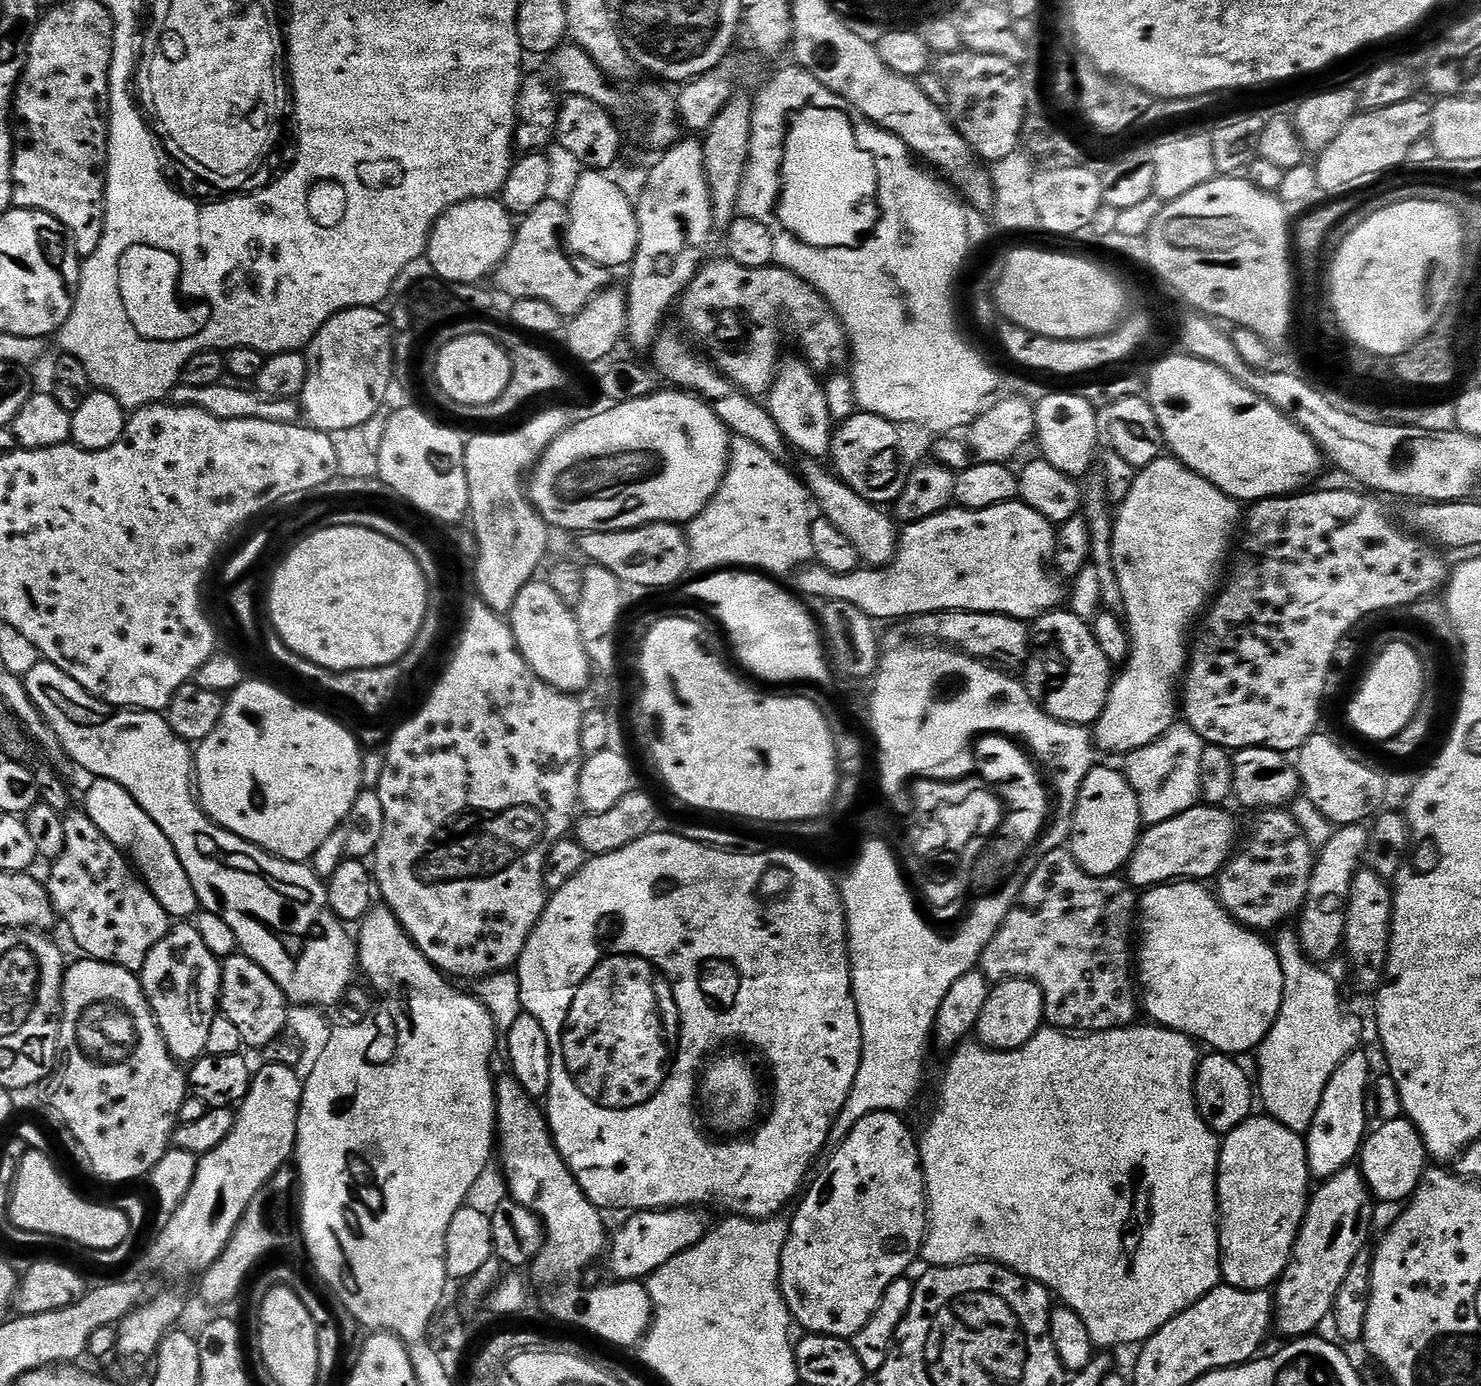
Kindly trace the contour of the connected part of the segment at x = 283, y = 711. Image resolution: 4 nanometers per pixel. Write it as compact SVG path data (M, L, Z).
M245 679L243 684L239 684L225 699L222 718L218 726L205 740L199 741L194 752L194 784L198 789L198 799L200 807L215 824L232 832L235 836L240 836L243 840L249 840L251 844L256 844L271 856L279 856L282 860L294 860L297 862L311 861L312 856L334 834L347 820L350 810L354 806L354 798L358 798L360 789L364 787L362 778L362 745L351 731L348 732L332 716L327 716L324 712L319 712L316 708L307 708L304 704L295 704L286 693L280 688L275 688L272 684L263 684L260 680Z

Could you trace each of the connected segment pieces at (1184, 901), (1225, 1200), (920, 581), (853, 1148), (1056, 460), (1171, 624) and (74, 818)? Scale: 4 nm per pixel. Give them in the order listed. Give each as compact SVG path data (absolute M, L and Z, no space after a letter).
M1177 880L1171 884L1159 884L1157 888L1147 889L1138 900L1138 988L1142 993L1142 1008L1148 1011L1148 1016L1153 1025L1161 1028L1169 1028L1175 1032L1181 1032L1192 1037L1201 1045L1209 1044L1209 1049L1220 1054L1237 1054L1236 1052L1248 1052L1259 1049L1260 1043L1266 1038L1266 1034L1274 1026L1274 1022L1280 1017L1280 1007L1284 997L1284 979L1282 978L1282 966L1275 947L1268 944L1263 935L1245 928L1239 924L1233 916L1220 904L1219 899L1211 891L1207 892L1205 885L1190 880Z
M1267 1114L1253 1115L1245 1124L1241 1124L1223 1137L1220 1146L1220 1172L1216 1176L1216 1199L1218 1201L1218 1227L1220 1230L1220 1274L1223 1283L1229 1288L1242 1288L1246 1292L1259 1292L1273 1287L1288 1269L1288 1262L1292 1258L1292 1247L1296 1245L1296 1235L1304 1225L1304 1213L1308 1211L1310 1203L1310 1188L1308 1192L1308 1146L1305 1137L1299 1132L1282 1126L1282 1122L1273 1120Z
M1013 502L1011 504L999 504L998 506L990 506L982 510L970 510L953 506L944 512L934 514L934 518L926 518L922 522L914 522L907 525L899 533L896 541L896 553L891 564L883 568L873 568L871 566L861 566L855 568L850 574L834 574L834 570L826 570L823 566L813 563L811 566L804 566L795 573L796 584L808 596L813 596L816 600L824 600L823 602L850 602L850 606L858 606L858 610L862 610L862 614L866 614L871 620L883 622L883 620L900 620L920 615L930 615L932 612L997 612L998 614L1006 614L1013 616L1025 622L1034 622L1039 616L1059 609L1060 604L1065 603L1066 588L1059 584L1056 571L1056 550L1058 547L1057 529L1046 518L1042 518L1042 514L1038 514L1038 510L1034 510L1030 506L1026 506L1022 502Z
M872 1112L866 1118L855 1121L851 1125L852 1133L844 1140L844 1145L832 1156L832 1181L828 1184L828 1193L824 1201L817 1206L816 1212L801 1218L797 1224L791 1225L788 1233L788 1241L782 1254L780 1263L780 1293L784 1295L784 1301L788 1304L793 1321L800 1324L808 1334L819 1334L821 1336L838 1336L851 1338L858 1335L870 1322L870 1318L878 1310L878 1306L884 1297L884 1291L890 1287L895 1280L901 1279L904 1272L921 1255L925 1239L928 1235L928 1187L924 1184L924 1166L920 1162L920 1145L917 1137L912 1137L912 1132L903 1124L901 1117L894 1112Z
M1079 391L1052 392L1034 404L1036 410L1036 435L1035 443L1040 443L1039 455L1054 470L1062 470L1062 474L1073 478L1081 478L1092 468L1092 463L1097 463L1096 439L1102 436L1102 420L1098 417L1098 410L1082 398Z
M1161 458L1137 471L1134 486L1119 504L1112 526L1114 570L1118 574L1118 586L1122 586L1132 652L1128 661L1115 673L1104 712L1094 725L1094 743L1103 753L1116 752L1124 756L1150 746L1177 723L1178 685L1185 675L1190 655L1192 623L1201 619L1217 591L1216 579L1228 556L1232 531L1235 528L1237 531L1242 520L1240 508L1237 501L1178 459Z
M72 810L64 816L66 830L66 846L62 846L62 854L51 861L52 873L46 879L48 897L57 917L68 927L72 940L81 948L83 955L89 960L101 960L107 964L117 964L128 972L139 974L144 969L146 958L162 938L166 938L170 927L170 917L162 904L154 898L154 894L137 875L136 869L129 863L114 843L98 830L83 810Z

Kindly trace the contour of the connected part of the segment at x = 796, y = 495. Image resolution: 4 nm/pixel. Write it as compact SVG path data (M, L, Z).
M735 436L729 441L728 473L724 477L723 486L702 514L689 521L686 528L693 571L706 574L723 568L749 568L779 576L778 574L793 573L815 559L810 537L814 519L810 514L810 494L801 479L786 467L785 463L766 453L762 446L757 446L746 438Z

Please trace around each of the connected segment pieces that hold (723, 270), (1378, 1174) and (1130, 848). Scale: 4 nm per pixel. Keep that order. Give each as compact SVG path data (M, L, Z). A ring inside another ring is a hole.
M727 258L716 260L713 264L705 263L688 283L688 289L678 301L679 308L685 326L696 335L697 342L701 344L699 347L707 353L712 363L729 382L753 398L767 397L775 382L777 367L782 360L780 335L784 332L784 324L796 335L804 351L803 359L815 373L828 374L843 369L850 360L850 337L836 311L828 305L828 299L817 288L810 286L810 282L779 266L747 268Z
M1407 1118L1383 1121L1380 1126L1377 1132L1375 1129L1367 1137L1358 1157L1359 1167L1364 1173L1364 1181L1368 1183L1368 1188L1377 1201L1385 1200L1388 1204L1396 1204L1399 1200L1407 1202L1420 1187L1424 1173L1430 1167L1428 1148L1424 1145L1416 1125Z
M1094 766L1082 782L1072 815L1072 857L1095 876L1115 876L1127 865L1142 835L1139 802L1131 782L1121 769Z

